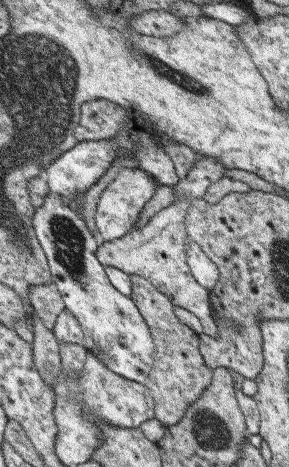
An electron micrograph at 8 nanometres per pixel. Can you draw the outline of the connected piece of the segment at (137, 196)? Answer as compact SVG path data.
M121 168L118 179L102 193L96 213L96 224L106 241L118 240L126 236L140 220L148 200L152 200L158 186L154 176L142 168Z

